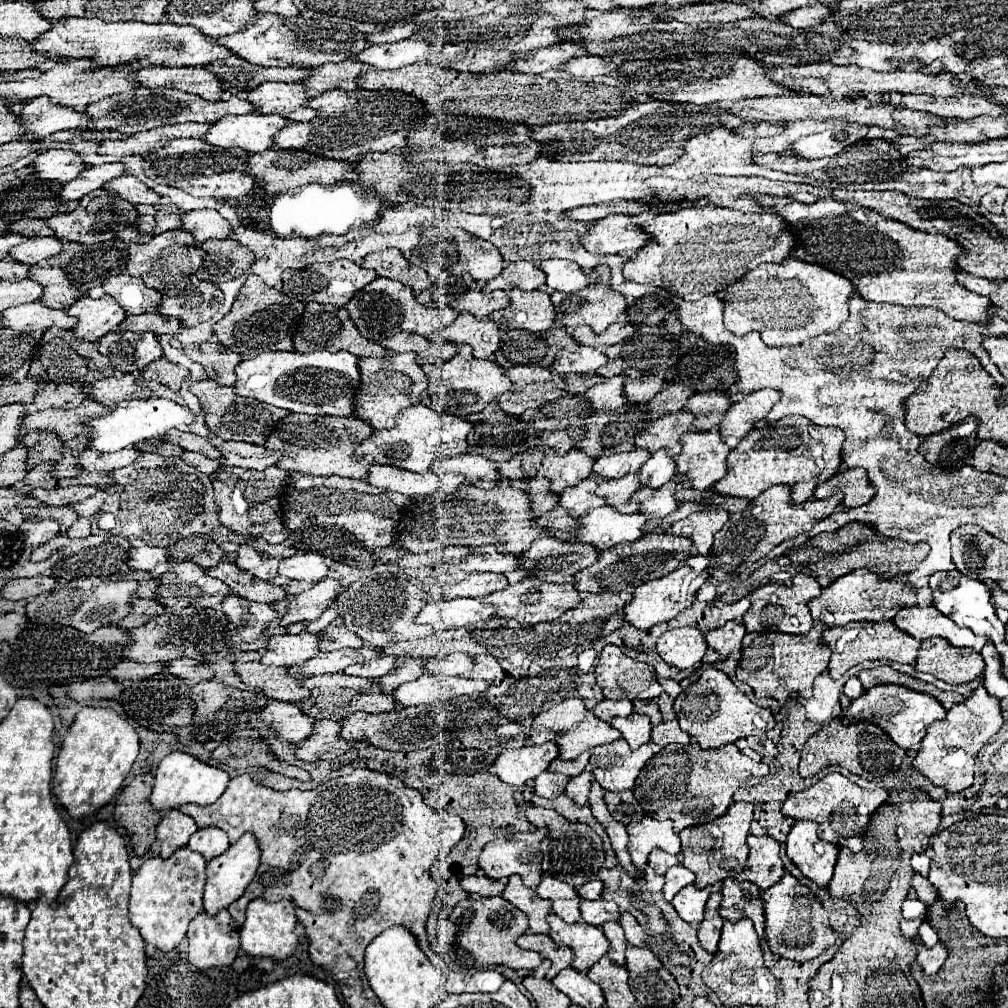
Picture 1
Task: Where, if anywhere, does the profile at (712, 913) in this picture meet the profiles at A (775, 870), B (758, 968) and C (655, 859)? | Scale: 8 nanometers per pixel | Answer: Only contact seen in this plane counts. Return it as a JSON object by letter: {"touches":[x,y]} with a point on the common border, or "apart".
{"A":"apart","B":{"touches":[718,938]},"C":"apart"}

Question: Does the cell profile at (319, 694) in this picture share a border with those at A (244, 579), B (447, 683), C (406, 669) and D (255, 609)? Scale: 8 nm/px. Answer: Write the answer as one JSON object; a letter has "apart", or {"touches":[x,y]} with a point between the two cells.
{"A":"apart","B":{"touches":[393,699]},"C":{"touches":[380,688]},"D":"apart"}

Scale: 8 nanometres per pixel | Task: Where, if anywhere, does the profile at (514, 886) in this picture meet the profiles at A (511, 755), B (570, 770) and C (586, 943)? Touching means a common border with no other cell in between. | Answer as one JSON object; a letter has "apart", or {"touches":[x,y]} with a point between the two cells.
{"A":"apart","B":"apart","C":{"touches":[548,922]}}

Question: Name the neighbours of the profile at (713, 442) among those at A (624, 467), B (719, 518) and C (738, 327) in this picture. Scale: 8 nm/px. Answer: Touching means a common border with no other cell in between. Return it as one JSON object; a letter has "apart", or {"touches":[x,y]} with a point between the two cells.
{"A":"apart","B":"apart","C":"apart"}

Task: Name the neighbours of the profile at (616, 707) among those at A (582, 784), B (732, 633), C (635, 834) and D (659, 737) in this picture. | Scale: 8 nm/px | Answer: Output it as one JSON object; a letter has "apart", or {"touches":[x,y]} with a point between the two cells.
{"A":"apart","B":"apart","C":"apart","D":"apart"}

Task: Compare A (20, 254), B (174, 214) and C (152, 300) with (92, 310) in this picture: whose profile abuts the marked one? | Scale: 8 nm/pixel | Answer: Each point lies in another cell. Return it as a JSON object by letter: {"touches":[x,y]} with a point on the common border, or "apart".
{"A":"apart","B":"apart","C":{"touches":[118,303]}}

